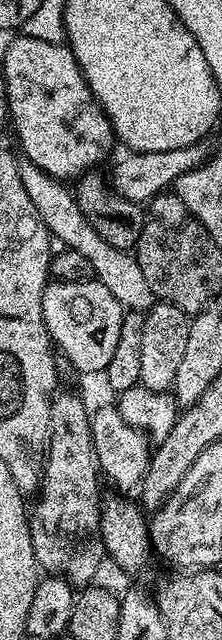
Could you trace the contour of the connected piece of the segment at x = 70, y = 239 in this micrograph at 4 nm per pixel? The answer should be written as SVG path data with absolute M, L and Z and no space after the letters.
M22 160L17 166L17 174L23 179L23 188L27 190L27 195L31 199L31 204L35 206L35 211L39 211L39 219L47 227L50 238L54 242L60 243L64 248L71 251L79 251L79 255L87 258L87 263L91 263L93 277L126 310L147 311L155 303L155 298L151 287L147 287L147 279L139 268L136 256L132 252L113 247L110 243L100 237L91 218L80 209L80 205L74 197L74 190L65 185L64 180L47 175L39 167L35 167L29 161Z

